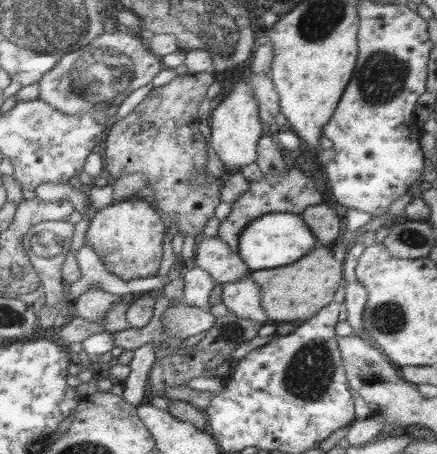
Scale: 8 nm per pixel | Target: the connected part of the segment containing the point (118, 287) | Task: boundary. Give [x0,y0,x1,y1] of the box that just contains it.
[66,244,170,302]

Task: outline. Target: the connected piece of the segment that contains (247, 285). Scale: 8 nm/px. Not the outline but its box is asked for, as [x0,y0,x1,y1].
[222,277,268,325]

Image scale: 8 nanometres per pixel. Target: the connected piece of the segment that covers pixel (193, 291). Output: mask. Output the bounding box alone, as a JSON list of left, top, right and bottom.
[182,267,218,306]

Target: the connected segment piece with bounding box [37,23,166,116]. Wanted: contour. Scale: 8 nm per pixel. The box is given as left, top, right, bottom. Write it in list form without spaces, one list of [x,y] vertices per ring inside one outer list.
[[[117,23],[114,33],[105,32],[97,36],[88,46],[72,51],[70,54],[65,53],[56,66],[39,80],[37,98],[66,115],[80,116],[94,111],[91,107],[101,107],[103,104],[104,108],[115,104],[120,105],[131,92],[152,82],[152,78],[164,68],[166,66],[162,59],[149,51],[147,41],[140,36],[139,32],[134,32]]]

